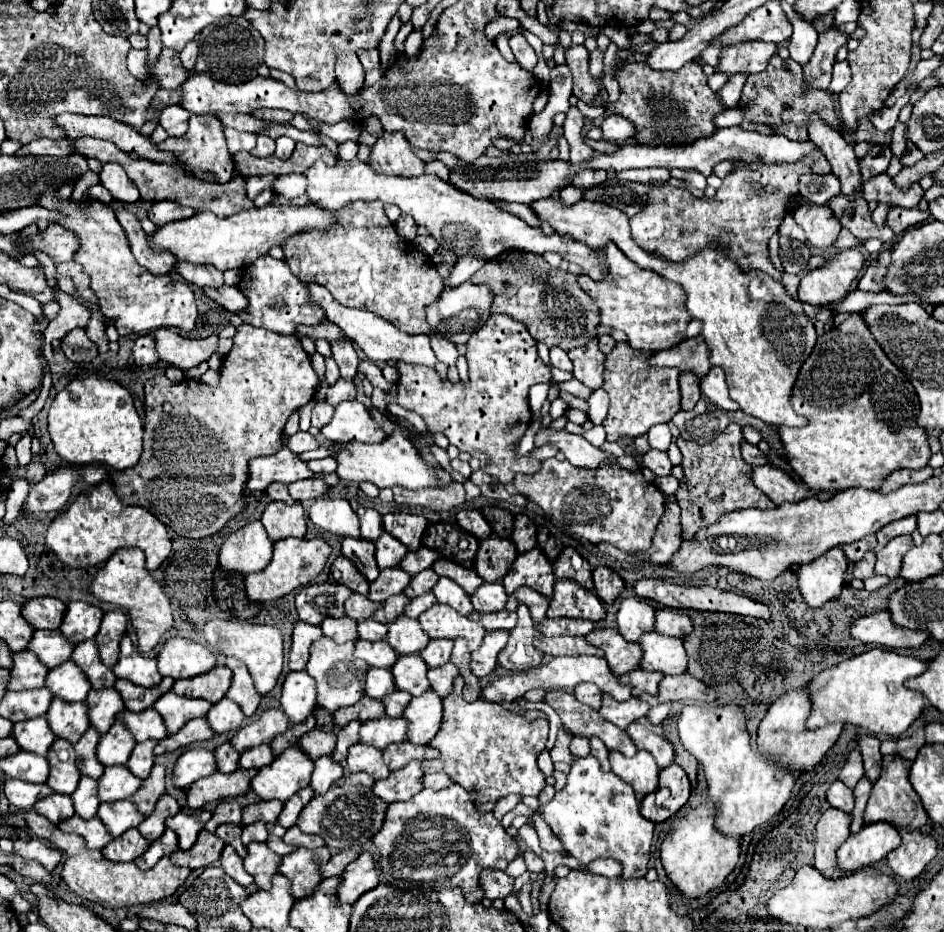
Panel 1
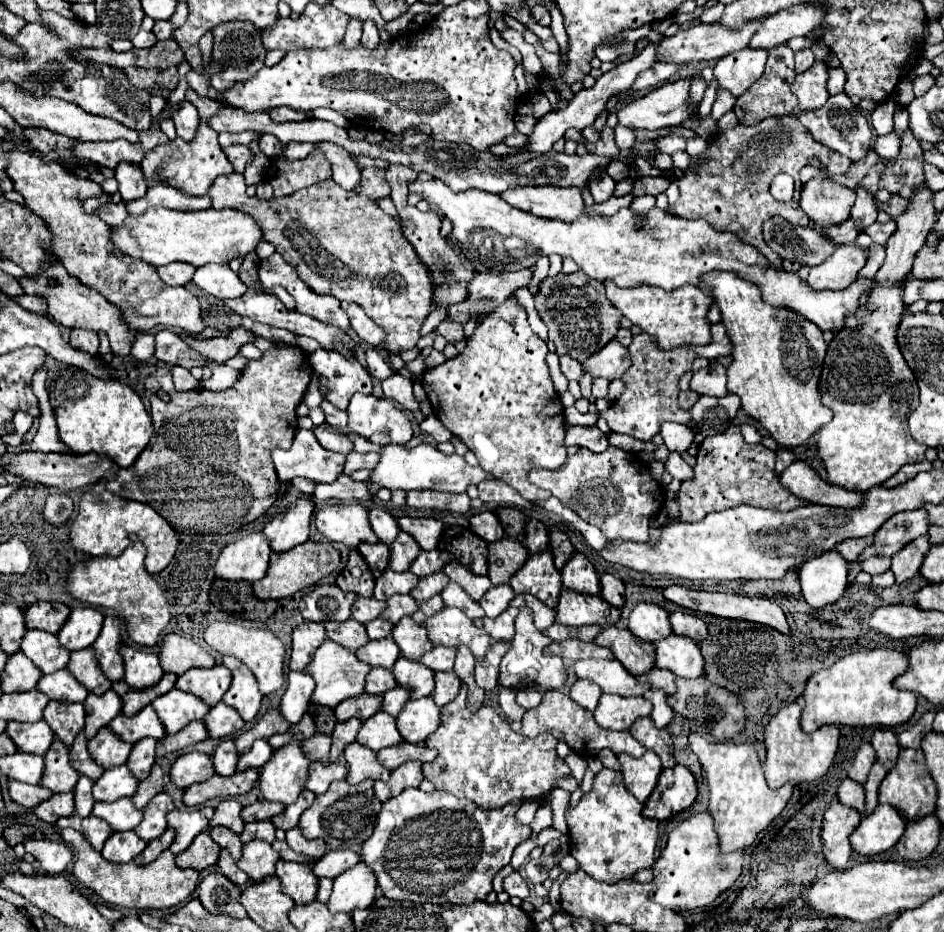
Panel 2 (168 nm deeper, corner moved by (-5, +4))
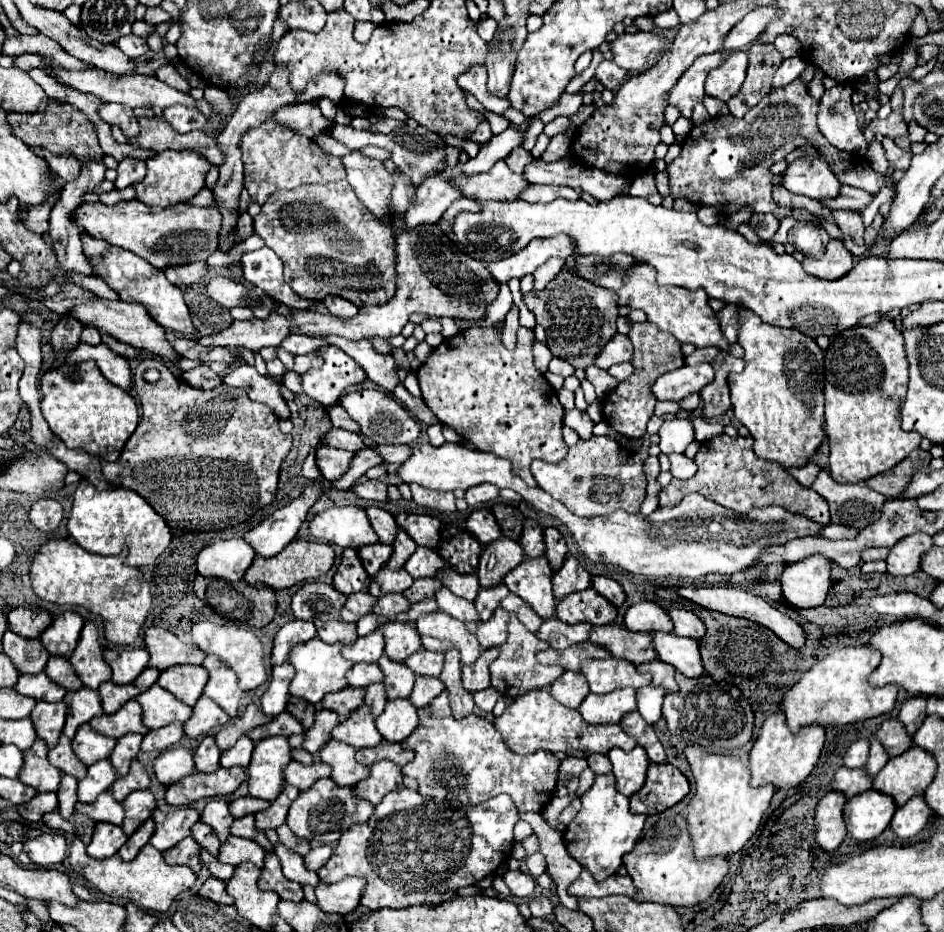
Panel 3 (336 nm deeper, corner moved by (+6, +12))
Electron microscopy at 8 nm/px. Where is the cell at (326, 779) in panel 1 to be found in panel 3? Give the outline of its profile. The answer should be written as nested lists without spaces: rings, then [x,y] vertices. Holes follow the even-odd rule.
[[[292,760],[284,770],[284,780],[298,790],[308,790],[316,780],[328,778],[332,772],[330,766],[324,766],[324,762],[314,762],[310,766],[304,766],[296,760]]]

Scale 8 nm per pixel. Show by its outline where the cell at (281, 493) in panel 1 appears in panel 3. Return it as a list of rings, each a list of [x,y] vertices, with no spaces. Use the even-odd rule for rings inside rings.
[[[312,448],[310,456],[306,458],[306,462],[304,462],[304,466],[302,466],[302,476],[308,478],[308,480],[316,480],[316,478],[322,476],[320,470],[318,470],[318,466],[316,466],[316,462],[314,462],[314,448]]]

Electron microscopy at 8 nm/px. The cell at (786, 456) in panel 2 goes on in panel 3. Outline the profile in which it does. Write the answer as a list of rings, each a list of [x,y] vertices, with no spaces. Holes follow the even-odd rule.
[[[808,462],[808,464],[804,464],[804,466],[792,466],[792,468],[786,468],[786,472],[788,474],[792,474],[800,484],[804,484],[804,486],[810,486],[812,484],[812,480],[816,478],[816,474],[820,472],[820,466],[818,464],[814,464],[814,462]]]

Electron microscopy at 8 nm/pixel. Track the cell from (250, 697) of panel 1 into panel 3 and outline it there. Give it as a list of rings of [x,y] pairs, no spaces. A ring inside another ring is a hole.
[[[208,654],[206,660],[202,662],[202,666],[210,674],[204,694],[208,698],[212,698],[220,708],[224,708],[224,712],[228,716],[236,716],[238,706],[240,706],[240,698],[244,696],[244,692],[238,686],[236,672],[228,664],[220,662],[220,658],[216,658],[214,654]]]

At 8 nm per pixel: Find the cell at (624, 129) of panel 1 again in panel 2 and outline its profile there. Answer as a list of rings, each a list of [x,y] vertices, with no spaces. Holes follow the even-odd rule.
[[[679,78],[651,90],[645,98],[633,100],[621,108],[619,122],[627,128],[659,130],[663,126],[677,126],[695,112],[689,96],[691,78]]]

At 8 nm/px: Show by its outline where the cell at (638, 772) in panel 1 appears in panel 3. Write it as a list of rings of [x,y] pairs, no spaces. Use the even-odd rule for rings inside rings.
[[[636,746],[630,752],[624,752],[620,748],[612,748],[608,752],[608,758],[614,764],[618,792],[622,792],[624,796],[636,794],[646,780],[646,770],[650,764],[646,750],[642,746]]]

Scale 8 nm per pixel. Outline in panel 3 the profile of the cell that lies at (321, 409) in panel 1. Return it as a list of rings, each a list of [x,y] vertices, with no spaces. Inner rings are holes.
[[[336,404],[332,408],[328,408],[328,414],[330,414],[330,420],[336,428],[344,428],[344,430],[350,430],[350,432],[358,432],[358,424],[348,416],[348,412]]]

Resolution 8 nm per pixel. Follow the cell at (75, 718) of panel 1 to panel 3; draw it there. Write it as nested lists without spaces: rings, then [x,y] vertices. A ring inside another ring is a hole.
[[[38,702],[30,714],[38,738],[42,738],[50,748],[58,742],[64,722],[66,722],[66,706],[64,702]]]

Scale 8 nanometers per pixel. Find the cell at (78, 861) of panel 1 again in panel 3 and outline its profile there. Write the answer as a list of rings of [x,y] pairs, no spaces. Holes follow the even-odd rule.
[[[74,838],[70,846],[68,862],[78,874],[82,874],[88,882],[92,882],[100,892],[112,898],[128,898],[136,906],[144,910],[154,910],[154,912],[166,912],[172,900],[196,882],[196,874],[188,866],[166,864],[162,858],[162,852],[156,850],[152,844],[146,844],[132,862],[124,862],[118,854],[106,860],[94,860],[86,854],[86,846],[80,842],[80,838]]]

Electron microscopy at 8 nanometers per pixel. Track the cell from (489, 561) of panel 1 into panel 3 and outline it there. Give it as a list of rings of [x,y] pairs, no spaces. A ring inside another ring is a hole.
[[[502,536],[496,542],[492,542],[492,546],[484,546],[480,554],[480,564],[476,570],[480,578],[480,586],[488,588],[488,586],[500,584],[502,578],[512,568],[516,568],[522,560],[524,560],[522,546],[510,538]]]

